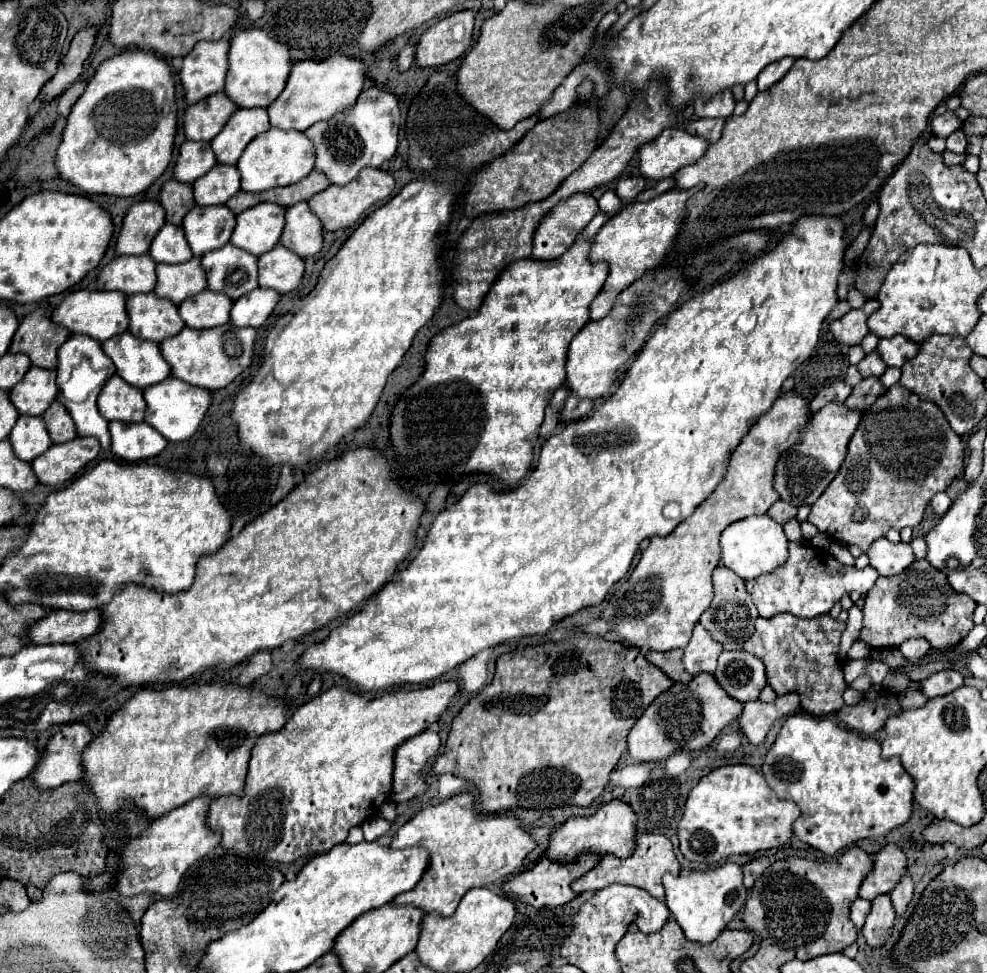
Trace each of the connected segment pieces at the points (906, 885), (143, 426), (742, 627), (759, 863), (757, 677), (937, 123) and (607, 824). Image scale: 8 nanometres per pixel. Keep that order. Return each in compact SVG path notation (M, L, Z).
M902 876L900 882L896 884L896 888L890 892L890 898L892 898L892 904L896 908L896 914L902 914L908 906L908 902L912 900L912 892L914 892L914 882L910 880L910 876Z
M110 422L110 452L126 462L140 462L152 458L164 450L168 440L160 436L150 424L134 422L134 424L120 424Z
M718 566L712 574L712 582L714 582L714 600L712 600L710 608L704 612L704 616L700 618L700 624L720 644L726 644L726 642L744 644L752 636L754 622L758 618L756 606L744 588L744 580L740 576L736 576L732 570Z
M758 856L758 858L750 860L750 862L746 862L746 864L742 866L742 870L744 870L744 886L750 890L752 884L754 884L754 880L756 880L768 866L770 866L770 862L768 862L766 856Z
M724 650L718 658L714 678L728 692L728 696L738 702L756 700L766 686L762 660L744 650Z
M944 112L942 116L934 116L930 120L930 130L934 136L940 136L940 138L948 138L954 130L962 128L962 122L954 116L954 112Z
M620 800L604 802L598 808L596 814L592 814L592 816L572 816L564 824L560 824L550 836L546 858L560 862L560 864L574 862L582 854L598 854L598 856L612 854L612 856L624 858L632 852L634 828L636 828L636 816L634 816L634 812L628 804L624 804Z

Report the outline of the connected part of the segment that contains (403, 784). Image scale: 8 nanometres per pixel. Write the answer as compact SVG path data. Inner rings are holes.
M432 730L420 732L420 736L410 738L400 744L394 752L394 772L392 772L392 794L396 802L410 800L426 790L422 780L422 770L430 758L438 754L440 738Z

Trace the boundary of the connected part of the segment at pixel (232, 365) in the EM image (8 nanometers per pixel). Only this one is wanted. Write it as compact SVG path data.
M232 324L208 330L184 328L180 334L162 340L160 352L168 362L174 378L212 392L228 386L246 366L250 366L254 338L256 338L254 328L232 328Z

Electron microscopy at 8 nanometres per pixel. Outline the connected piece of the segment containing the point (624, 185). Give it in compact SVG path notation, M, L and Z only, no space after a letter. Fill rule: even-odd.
M642 176L636 178L622 178L616 184L616 194L622 202L632 202L642 190L646 188L646 180Z

